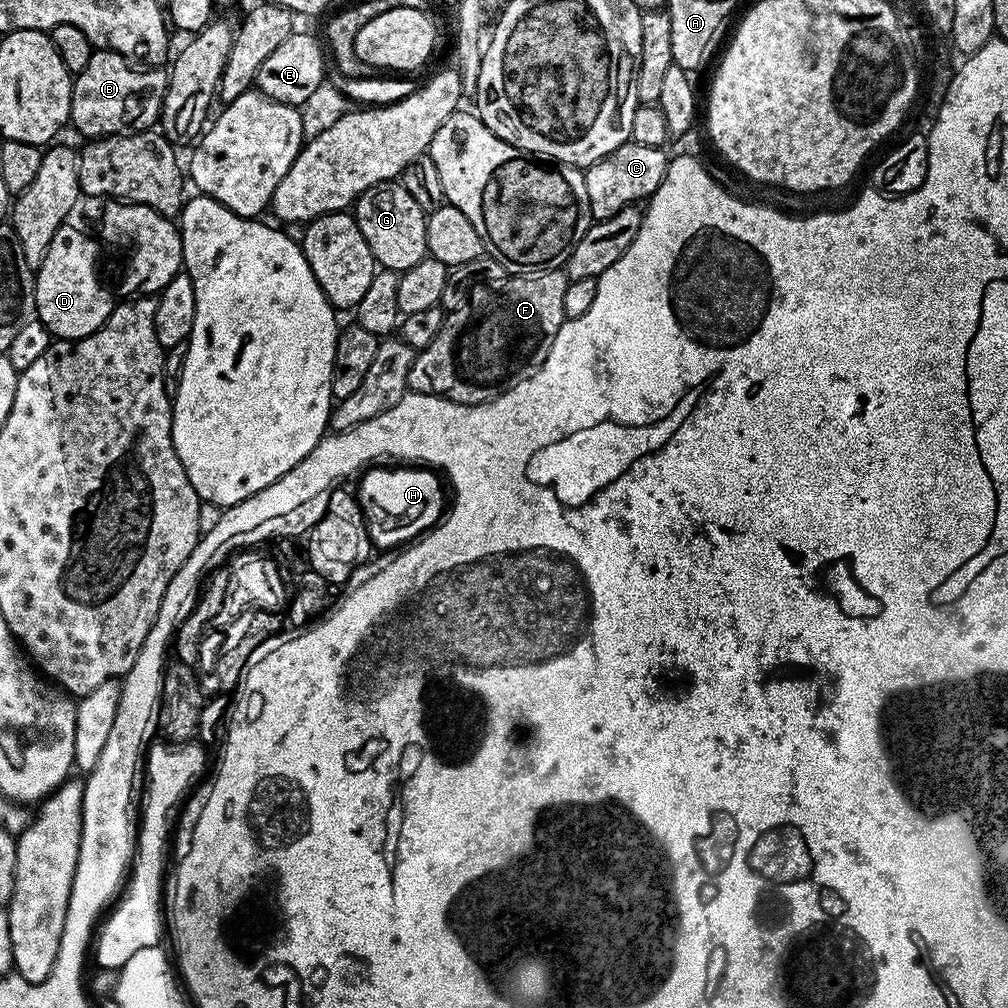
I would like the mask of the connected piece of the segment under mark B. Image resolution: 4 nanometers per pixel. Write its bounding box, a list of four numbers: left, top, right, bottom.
[71,51,168,138]

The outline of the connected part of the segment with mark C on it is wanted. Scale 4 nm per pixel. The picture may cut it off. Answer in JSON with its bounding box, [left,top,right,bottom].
[583,142,669,221]

